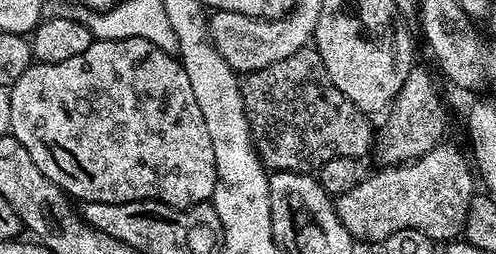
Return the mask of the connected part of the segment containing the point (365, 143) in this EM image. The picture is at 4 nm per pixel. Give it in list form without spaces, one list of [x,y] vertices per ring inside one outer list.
[[[316,47],[303,48],[295,54],[290,55],[287,59],[282,59],[277,63],[272,63],[269,67],[263,67],[254,73],[248,74],[241,81],[241,94],[243,95],[243,107],[247,115],[247,123],[249,130],[253,136],[253,145],[257,148],[259,159],[265,165],[266,170],[276,171],[278,173],[308,173],[321,169],[323,163],[327,163],[327,159],[339,159],[340,157],[356,157],[364,158],[364,153],[374,148],[375,145],[375,125],[371,122],[370,114],[364,113],[359,107],[355,107],[355,103],[351,103],[351,99],[347,99],[347,95],[343,95],[343,91],[339,91],[339,87],[335,87],[335,83],[331,83],[331,75],[327,75],[327,67],[323,67],[323,59],[319,55]]]

